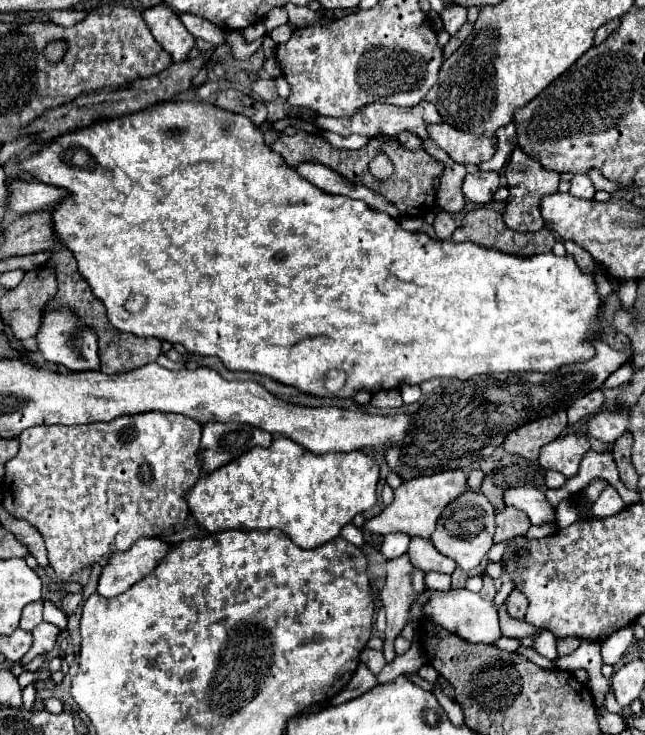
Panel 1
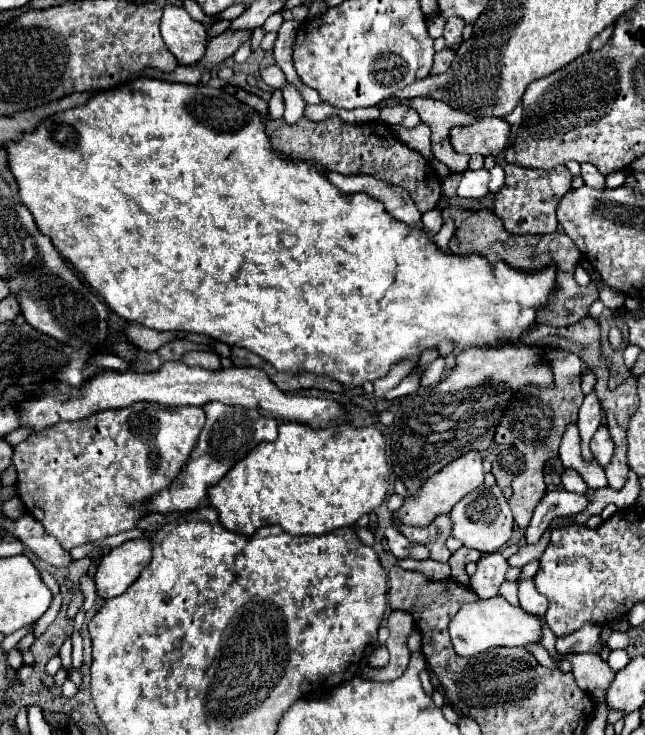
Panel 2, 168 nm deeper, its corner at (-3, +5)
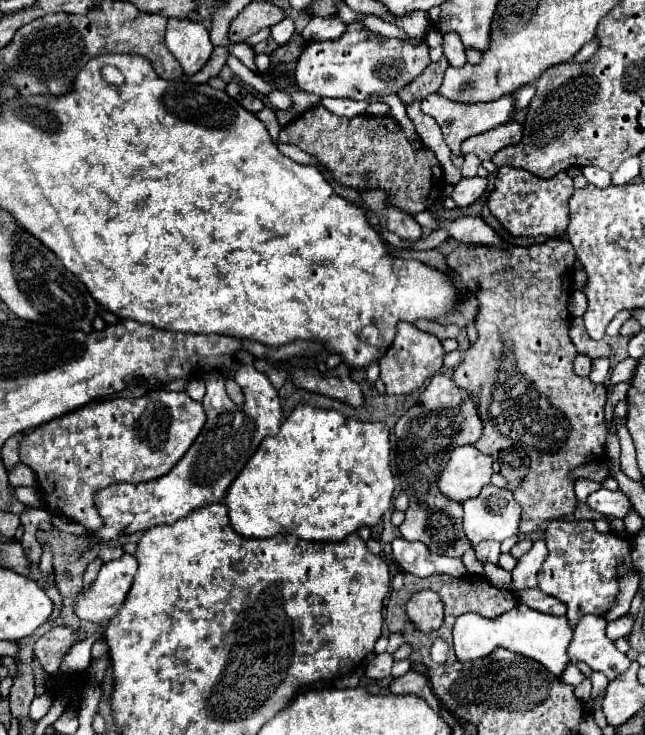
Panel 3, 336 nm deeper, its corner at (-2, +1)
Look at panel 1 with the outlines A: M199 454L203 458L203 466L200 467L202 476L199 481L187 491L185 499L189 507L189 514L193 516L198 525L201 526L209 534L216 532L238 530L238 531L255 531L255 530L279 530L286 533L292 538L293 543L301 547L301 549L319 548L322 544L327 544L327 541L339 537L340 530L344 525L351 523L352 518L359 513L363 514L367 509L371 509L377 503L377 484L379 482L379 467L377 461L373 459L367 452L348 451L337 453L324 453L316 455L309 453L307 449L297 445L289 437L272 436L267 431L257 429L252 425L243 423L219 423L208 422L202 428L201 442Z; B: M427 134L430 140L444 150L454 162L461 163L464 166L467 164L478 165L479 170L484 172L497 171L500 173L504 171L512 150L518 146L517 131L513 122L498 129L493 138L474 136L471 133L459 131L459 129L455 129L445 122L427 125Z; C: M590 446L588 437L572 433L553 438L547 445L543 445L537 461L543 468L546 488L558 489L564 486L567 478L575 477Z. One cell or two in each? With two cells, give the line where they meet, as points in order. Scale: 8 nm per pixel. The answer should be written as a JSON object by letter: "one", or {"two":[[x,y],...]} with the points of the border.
{"A":{"two":[[275,436],[268,446],[254,446],[222,466],[202,473]]},"B":{"two":[[495,135],[496,144],[493,155],[478,165]]},"C":{"two":[[543,470],[558,470],[567,477]]}}

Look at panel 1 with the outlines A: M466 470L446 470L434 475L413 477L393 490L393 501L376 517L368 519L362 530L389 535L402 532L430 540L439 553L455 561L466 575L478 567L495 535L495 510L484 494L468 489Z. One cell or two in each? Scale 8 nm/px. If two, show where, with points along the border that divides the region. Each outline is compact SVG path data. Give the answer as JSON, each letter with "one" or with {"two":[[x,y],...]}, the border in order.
{"A":{"two":[[467,489],[442,510],[429,539]]}}

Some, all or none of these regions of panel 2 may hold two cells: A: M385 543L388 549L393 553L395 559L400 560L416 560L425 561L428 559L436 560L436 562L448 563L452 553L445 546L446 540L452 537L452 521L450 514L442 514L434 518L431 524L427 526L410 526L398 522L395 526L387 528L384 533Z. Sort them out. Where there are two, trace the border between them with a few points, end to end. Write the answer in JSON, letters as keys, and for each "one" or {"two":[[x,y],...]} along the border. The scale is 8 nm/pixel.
{"A":{"two":[[395,525],[410,540],[422,543],[429,551],[430,558]]}}

